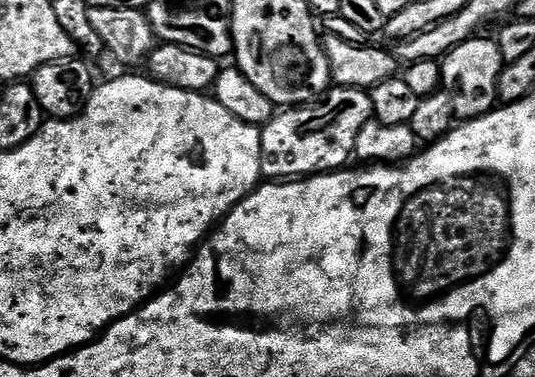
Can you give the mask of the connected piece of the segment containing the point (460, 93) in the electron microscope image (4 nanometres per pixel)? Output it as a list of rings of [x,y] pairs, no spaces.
[[[474,35],[470,41],[459,43],[441,61],[441,84],[443,91],[451,95],[451,103],[455,106],[455,115],[461,121],[474,121],[492,109],[498,108],[497,84],[499,75],[506,66],[506,61],[499,51],[496,40],[492,36]]]

